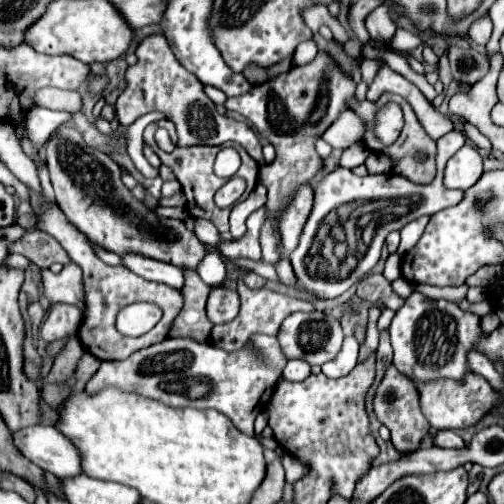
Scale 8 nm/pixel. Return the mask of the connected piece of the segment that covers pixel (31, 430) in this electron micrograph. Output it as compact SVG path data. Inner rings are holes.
M53 425L27 427L25 431L13 433L17 447L25 453L37 467L53 473L59 479L77 477L83 473L81 453L75 443L61 435Z

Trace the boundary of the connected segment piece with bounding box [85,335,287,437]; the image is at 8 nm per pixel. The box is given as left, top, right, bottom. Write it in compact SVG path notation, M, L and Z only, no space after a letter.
M253 335L251 345L263 351L265 359L257 359L247 349L227 353L207 343L193 339L165 339L157 345L141 349L123 361L103 361L99 371L87 381L85 391L89 395L105 387L121 387L127 393L143 395L161 401L169 407L193 407L193 409L217 409L227 415L233 425L245 435L255 435L253 423L275 391L277 377L287 363L279 349L277 337Z

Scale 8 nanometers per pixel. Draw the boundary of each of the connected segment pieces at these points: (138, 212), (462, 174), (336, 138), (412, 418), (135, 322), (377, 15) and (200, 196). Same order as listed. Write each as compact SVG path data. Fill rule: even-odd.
M71 127L57 129L47 141L47 167L57 205L95 245L117 255L135 253L189 271L197 271L197 265L207 255L207 245L203 245L181 219L161 217L155 209L147 209L147 205L123 185L121 167L107 153L85 145L79 131Z
M463 145L449 161L445 167L443 183L447 189L469 189L483 173L483 161L481 155L471 147Z
M351 117L349 123L335 123L331 127L331 133L333 133L333 139L325 139L329 145L333 147L341 147L341 149L347 149L359 141L363 141L363 133L365 133L365 123L361 121L361 117Z
M389 365L387 371L385 371L385 377L383 381L379 383L377 391L375 391L375 397L373 397L373 411L377 415L377 419L389 427L391 431L391 441L395 445L397 451L401 453L409 453L409 451L415 451L421 443L421 439L429 433L431 425L429 421L425 419L425 415L421 413L421 407L419 407L419 391L415 389L413 383L409 383L409 377L401 375L397 371L395 365Z
M131 303L117 313L117 331L127 337L141 337L161 319L161 309L153 303Z
M379 5L375 11L371 11L365 19L367 31L371 33L371 39L391 39L395 35L395 23L389 17L387 5Z
M167 119L155 121L155 123L151 123L149 127L145 127L143 139L145 139L145 143L149 143L149 145L155 149L155 153L159 155L159 159L163 161L163 165L171 167L173 173L175 173L175 177L179 179L179 183L181 183L181 187L183 187L183 191L185 191L185 197L187 197L187 207L185 207L187 213L189 213L191 217L203 217L203 219L211 221L211 223L217 227L219 233L227 233L227 231L229 231L229 213L231 213L231 207L219 209L219 207L215 205L215 201L213 201L215 191L217 191L221 185L227 183L227 179L221 179L221 177L217 177L217 175L213 173L215 155L217 155L219 149L225 147L225 145L217 145L217 147L207 147L207 145L205 145L205 147L179 147L179 145L177 145L175 127L173 127L173 123L167 121ZM157 127L165 127L165 129L169 131L171 141L175 143L175 149L173 149L171 153L167 153L167 151L163 151L163 149L157 147L157 143L155 143L155 139L153 139ZM175 159L181 159L181 163L175 163Z

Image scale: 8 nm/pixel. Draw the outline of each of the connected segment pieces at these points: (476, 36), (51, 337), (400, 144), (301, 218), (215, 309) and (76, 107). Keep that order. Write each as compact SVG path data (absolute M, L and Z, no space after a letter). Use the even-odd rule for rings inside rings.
M483 17L479 21L475 21L469 29L469 37L479 43L479 45L487 45L489 39L491 39L491 31L493 31L493 25L491 25L491 19L489 17Z
M51 303L49 313L41 325L41 337L49 343L65 337L81 325L81 311L69 303Z
M385 93L379 98L379 101L375 101L375 103L371 103L371 101L361 101L361 103L357 103L355 101L355 97L351 97L349 99L349 103L347 103L347 107L349 109L353 109L357 115L361 115L363 119L365 119L365 123L367 123L367 133L365 133L365 145L371 149L371 151L375 151L375 153L383 153L383 155L387 155L387 157L391 157L391 163L393 167L393 173L399 173L399 175L405 175L405 177L409 177L409 179L413 179L413 181L417 181L417 183L431 183L433 181L433 171L435 171L436 162L436 142L433 139L429 139L429 135L425 133L425 129L421 127L421 123L417 121L417 115L415 115L415 111L413 111L413 107L409 107L409 103L401 99L397 101L397 99L401 99L399 95L391 95L391 93ZM389 102L399 103L399 107L403 109L403 117L405 117L405 125L403 125L403 129L401 129L401 133L399 133L399 137L397 137L397 141L393 143L393 145L383 145L377 137L375 137L375 115L377 115L377 111L381 109L381 105L385 105ZM423 153L423 155L428 155L427 159L424 161L418 160L417 156Z
M309 185L299 187L293 201L289 201L287 209L281 215L281 241L283 253L291 253L301 237L301 231L313 209L313 189Z
M215 287L209 293L207 299L207 317L217 325L217 323L229 323L237 317L239 313L239 293L225 289L225 287Z
M45 89L41 95L35 96L35 105L60 111L81 111L83 99L79 91L57 91L57 89Z

